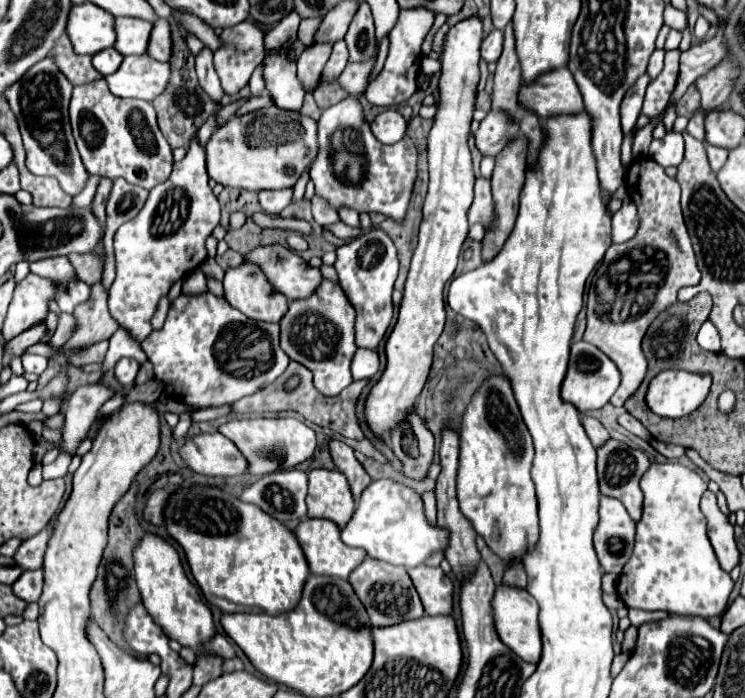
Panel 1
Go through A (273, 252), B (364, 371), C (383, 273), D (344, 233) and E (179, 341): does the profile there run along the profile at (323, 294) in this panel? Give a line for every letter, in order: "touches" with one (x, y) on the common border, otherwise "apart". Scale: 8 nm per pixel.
A: touches (310, 294)
B: touches (350, 365)
C: touches (353, 310)
D: apart
E: touches (280, 344)

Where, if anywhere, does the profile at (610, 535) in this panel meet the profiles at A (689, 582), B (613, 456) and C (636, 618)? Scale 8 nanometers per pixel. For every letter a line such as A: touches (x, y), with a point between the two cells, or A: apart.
A: touches (632, 549)
B: touches (622, 505)
C: apart

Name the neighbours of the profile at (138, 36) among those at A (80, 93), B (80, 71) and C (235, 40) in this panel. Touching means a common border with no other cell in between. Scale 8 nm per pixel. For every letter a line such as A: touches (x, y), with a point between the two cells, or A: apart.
A: apart
B: apart
C: apart

